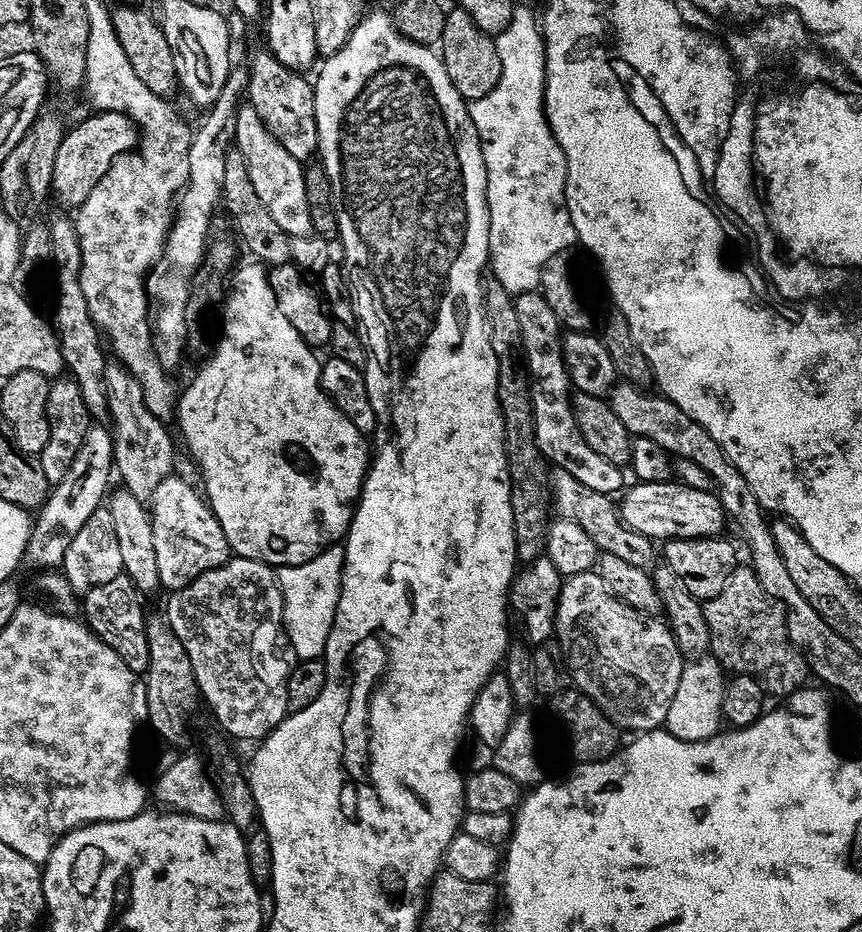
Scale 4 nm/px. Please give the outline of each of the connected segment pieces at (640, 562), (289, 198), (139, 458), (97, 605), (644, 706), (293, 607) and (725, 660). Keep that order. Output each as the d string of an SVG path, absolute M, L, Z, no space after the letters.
M553 467L549 473L549 495L555 515L559 519L577 522L600 552L614 554L616 558L643 569L655 561L653 541L625 526L617 503L609 493L593 490L579 482L569 471Z
M242 106L237 111L234 148L246 158L246 170L250 170L250 182L254 182L254 191L282 230L289 237L309 235L313 231L314 221L310 214L310 202L306 202L305 165L296 160L294 154L286 151L286 146L282 146L274 134L270 134L258 116L258 110L251 106Z
M112 362L105 370L106 386L109 392L109 410L112 425L113 454L115 471L120 472L123 487L134 494L134 498L151 501L154 490L167 476L173 475L176 464L176 448L172 445L169 425L158 419L144 401L142 386L119 362Z
M123 574L103 583L102 586L90 589L82 596L83 623L87 624L92 633L102 642L106 642L106 646L110 646L110 650L114 650L114 654L118 654L118 658L122 658L122 662L126 662L126 666L130 666L130 670L137 674L148 671L148 643L144 630L146 614L140 606L140 600L142 596L136 591L134 582Z
M599 571L579 572L563 577L556 599L554 639L560 646L560 655L564 657L571 683L580 692L585 692L617 729L624 731L625 728L628 734L639 734L665 723L686 660L676 647L671 628L663 619L647 616L613 596L606 582L602 582Z
M340 546L321 548L318 555L301 564L286 564L276 568L276 581L284 580L280 589L284 599L284 631L293 653L300 660L323 657L326 638L330 638L334 614L340 597L344 569L344 549Z
M750 567L735 568L730 578L726 578L726 586L722 586L722 591L714 598L703 601L703 605L706 626L712 639L710 652L724 670L737 676L754 678L769 697L783 698L805 687L807 680L804 679L810 676L808 661L804 653L796 648L787 636L783 615L779 611L775 612L773 601L760 589Z

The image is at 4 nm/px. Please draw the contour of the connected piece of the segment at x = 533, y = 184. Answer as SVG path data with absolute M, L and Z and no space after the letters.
M517 3L510 14L510 22L501 32L494 36L496 48L500 52L502 62L502 74L498 86L486 94L486 98L478 98L468 104L468 113L478 130L478 138L482 146L482 158L486 166L486 202L488 203L488 225L490 234L488 235L489 267L491 275L498 278L506 290L514 296L526 292L537 291L539 289L541 270L546 262L560 252L565 253L571 244L577 243L574 222L570 222L570 214L566 206L566 154L562 146L556 141L556 136L550 130L548 120L544 116L544 71L546 70L546 58L544 57L544 33L540 31L538 16L531 12L526 5Z

